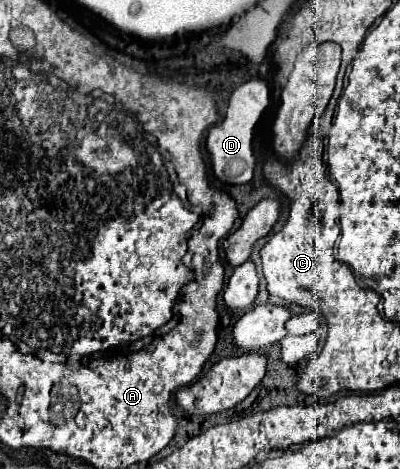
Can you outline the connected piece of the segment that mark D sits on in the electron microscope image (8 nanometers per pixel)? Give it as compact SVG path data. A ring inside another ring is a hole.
M248 80L232 92L224 120L214 124L206 138L206 148L208 148L210 160L212 160L212 172L220 182L246 184L252 180L254 166L256 166L256 156L252 150L254 148L252 146L254 126L258 124L258 120L260 120L262 112L268 108L268 104L270 104L268 84L262 80Z

